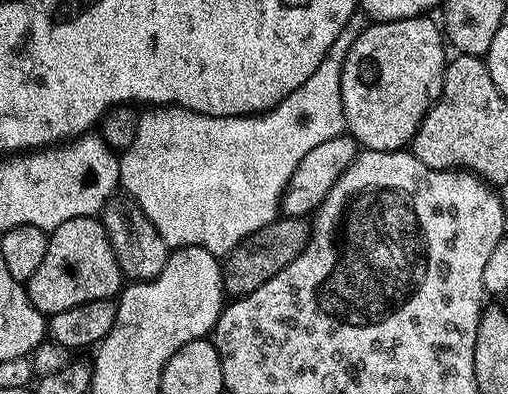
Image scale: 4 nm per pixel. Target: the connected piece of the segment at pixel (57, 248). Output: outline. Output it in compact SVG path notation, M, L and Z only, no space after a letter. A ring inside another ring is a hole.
M73 217L73 221L65 221L65 225L50 232L45 257L41 260L37 273L33 273L33 277L25 280L29 301L44 317L65 313L65 309L73 309L77 305L85 305L89 301L114 300L124 283L123 269L119 266L111 239L107 236L107 228L95 217Z

